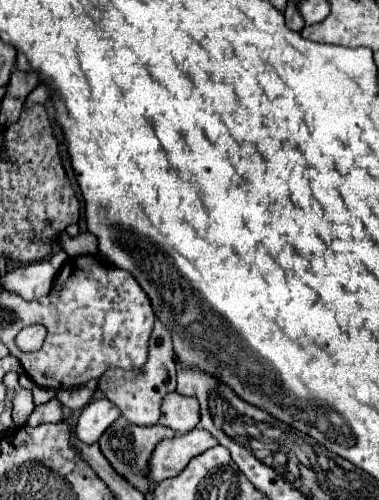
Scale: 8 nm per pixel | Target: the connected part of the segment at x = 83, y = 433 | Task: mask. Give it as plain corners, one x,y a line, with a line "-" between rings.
95,399
91,401
79,415
77,421
77,437
87,443
93,445
99,441
99,437
105,433
105,429
119,419
121,411
109,401
109,399

